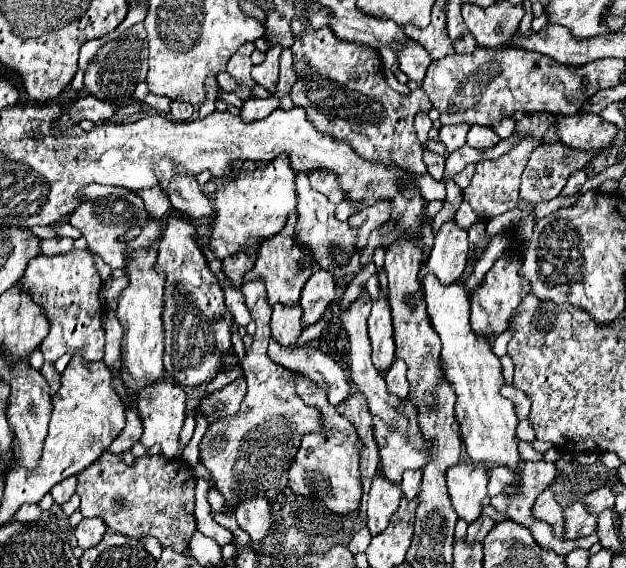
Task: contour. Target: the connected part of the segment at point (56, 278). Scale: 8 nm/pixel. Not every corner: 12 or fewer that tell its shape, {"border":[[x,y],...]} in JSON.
{"border":[[88,250],[36,256],[22,288],[50,320],[42,354],[104,358]]}

